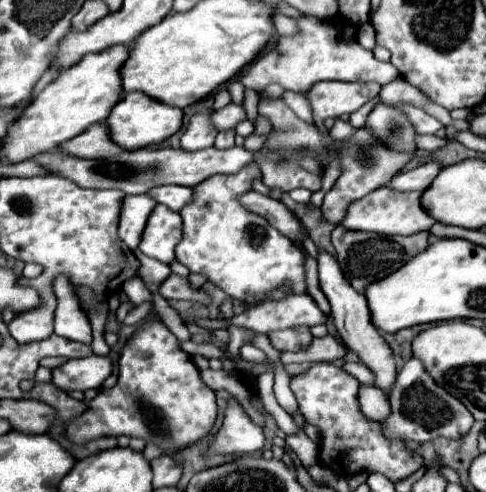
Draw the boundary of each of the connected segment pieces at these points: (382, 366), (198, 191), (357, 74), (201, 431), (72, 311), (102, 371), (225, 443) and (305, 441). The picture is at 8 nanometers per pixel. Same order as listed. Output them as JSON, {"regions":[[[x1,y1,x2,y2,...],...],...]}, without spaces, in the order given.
{"regions":[[[319,251,319,285,321,285,321,291,325,293,325,297,329,299,331,317,333,317,333,323,337,327,337,333,339,333,343,345,347,349,351,349,353,353,357,353,359,359,363,361,363,365,375,375,375,387,381,389,385,395,391,395,393,385,395,385,395,377,397,377,393,351,387,345,387,341,379,335,375,325,371,323,371,311,369,311,365,295,357,293,347,283,347,279,343,279,343,273,339,271,337,261,325,251]],[[253,163,249,167,243,167,235,175,215,175,211,179,205,179,197,187,193,187,193,199,179,211,183,219,183,237,179,241,179,247,175,247,175,257,185,267,189,267,191,273,205,275,227,295,239,301,245,301,249,295,255,299,267,299,271,291,285,289,285,287,291,293,305,293,307,283,305,283,303,251,295,247,295,243,289,241,285,235,281,235,275,227,271,227,265,217,249,211,239,203,241,195,253,191,251,185,255,179,261,179,261,169]],[[303,17,297,19,297,25,301,33,297,37,279,37,277,45,257,57,243,73,241,73,241,83,255,91,261,93,267,85,277,83,283,89,303,93,311,83,317,81,377,81,381,85,391,83,393,79,399,77,399,71,391,63,381,63,373,57,371,51,363,49,359,43,347,45,343,41,343,23,329,19,315,19,315,17]],[[151,313,151,321,123,347,119,383,111,391,97,391,89,407,91,409,83,419,77,419,67,427,67,435,71,435,73,443,103,435,143,437,145,441,159,445,167,455,205,437,217,419,215,393,201,381,199,369,191,363,189,355,179,349,177,337,155,319,155,313]],[[59,275,53,281,53,291,57,295,57,311,55,311,55,335,67,337,79,343,91,343,91,325,87,315,79,307,79,299,75,297,73,283]],[[89,355,83,359,71,359,65,365,53,369,53,383,59,385,63,391,99,389,111,375,111,371,113,365,109,357]],[[231,397,227,401,223,425,215,435,207,455,251,455,261,451,263,443,263,429,255,425,241,405]],[[301,415,293,417,295,423,299,425,299,433,293,437,287,437,287,445,295,451,295,455,299,457,299,461,303,463,303,467,313,467,319,461,319,449,317,445,303,433,303,423,305,419]]]}

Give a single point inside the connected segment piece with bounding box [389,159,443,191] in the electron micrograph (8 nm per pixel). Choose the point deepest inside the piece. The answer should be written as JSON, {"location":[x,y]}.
{"location":[419,178]}

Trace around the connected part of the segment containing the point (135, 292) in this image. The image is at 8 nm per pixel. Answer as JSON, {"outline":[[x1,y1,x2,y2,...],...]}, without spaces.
{"outline":[[133,277,131,281,125,281,123,291,127,293,127,297,129,297,135,305,141,305,143,301,151,301,151,293,147,291,145,283,141,281,141,277]]}

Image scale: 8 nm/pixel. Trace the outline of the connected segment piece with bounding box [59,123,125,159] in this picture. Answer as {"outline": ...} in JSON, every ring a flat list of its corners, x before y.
{"outline":[[95,123,59,147,63,147,63,151,71,151,71,155,83,155,83,159,107,159,125,151,111,141,107,123]]}

